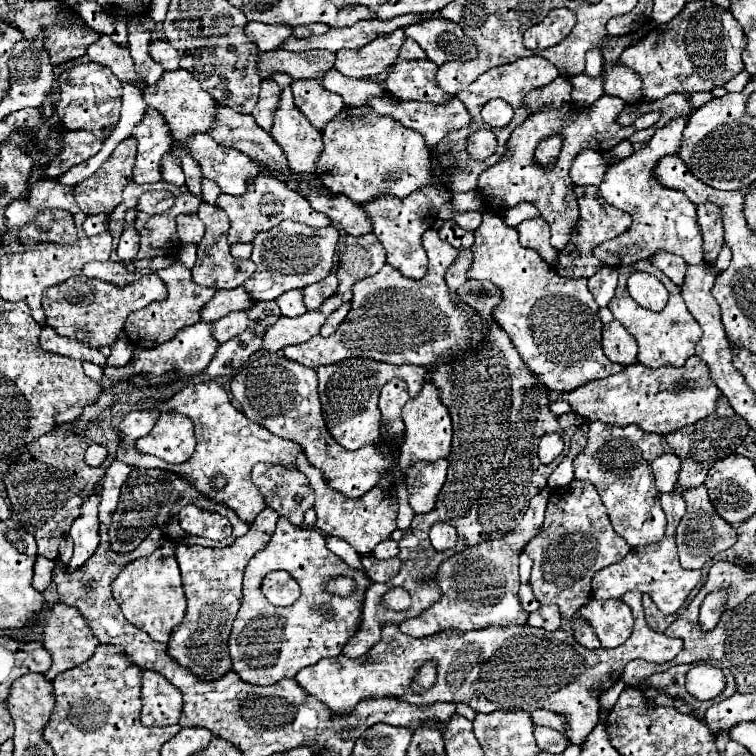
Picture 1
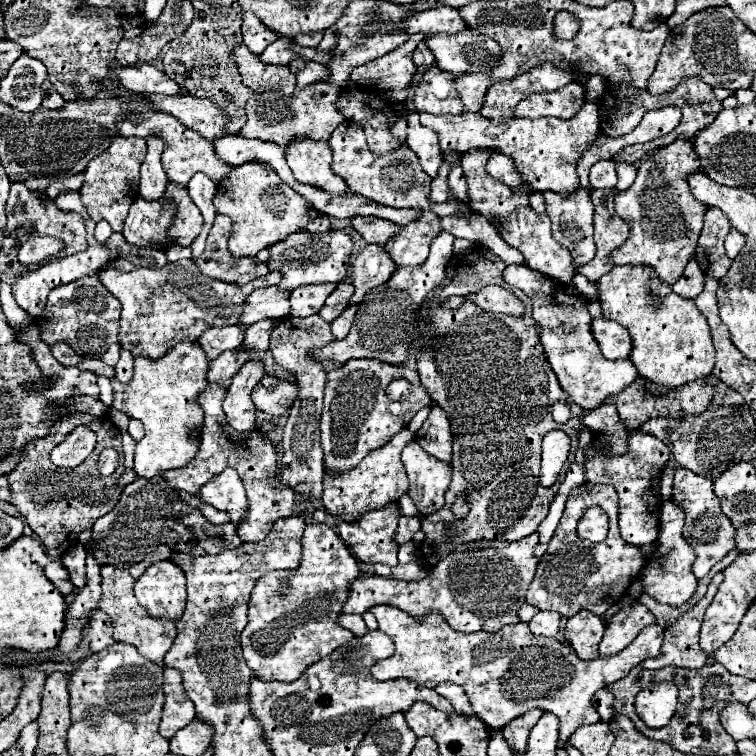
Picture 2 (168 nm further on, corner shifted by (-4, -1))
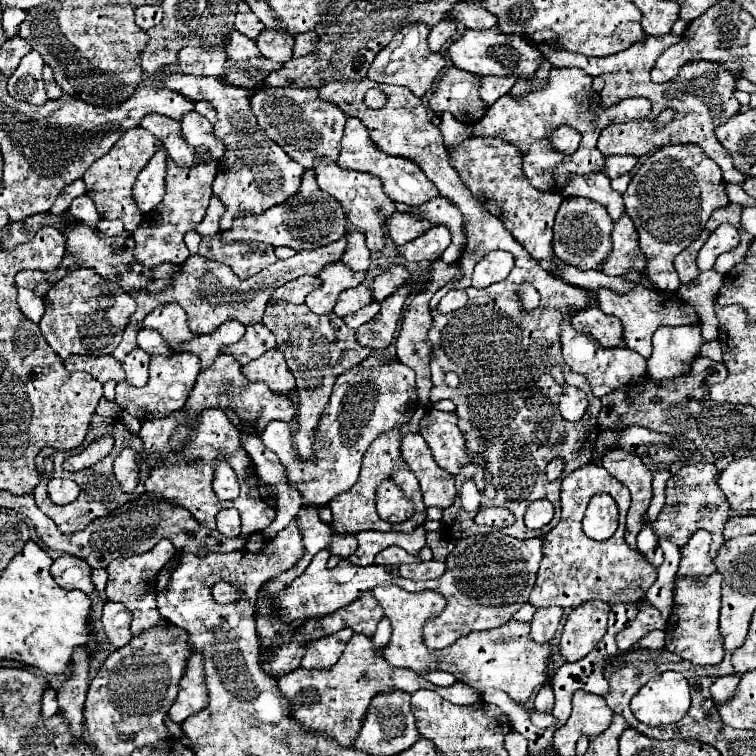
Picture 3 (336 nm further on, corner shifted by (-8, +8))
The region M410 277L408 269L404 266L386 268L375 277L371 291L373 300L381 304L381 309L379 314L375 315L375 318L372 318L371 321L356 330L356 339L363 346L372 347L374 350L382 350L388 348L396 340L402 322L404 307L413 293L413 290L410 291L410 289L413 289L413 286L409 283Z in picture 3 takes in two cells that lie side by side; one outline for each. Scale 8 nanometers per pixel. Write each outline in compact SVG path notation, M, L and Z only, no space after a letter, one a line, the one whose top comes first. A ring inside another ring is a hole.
M394 266L386 268L381 274L375 277L372 282L372 296L373 300L383 304L387 297L396 294L396 291L400 290L400 287L409 283L411 275L406 267Z
M410 283L400 287L396 294L387 297L381 304L379 314L371 321L358 327L356 339L363 346L375 349L386 349L392 345L397 338L402 322L404 307L413 293L413 286Z

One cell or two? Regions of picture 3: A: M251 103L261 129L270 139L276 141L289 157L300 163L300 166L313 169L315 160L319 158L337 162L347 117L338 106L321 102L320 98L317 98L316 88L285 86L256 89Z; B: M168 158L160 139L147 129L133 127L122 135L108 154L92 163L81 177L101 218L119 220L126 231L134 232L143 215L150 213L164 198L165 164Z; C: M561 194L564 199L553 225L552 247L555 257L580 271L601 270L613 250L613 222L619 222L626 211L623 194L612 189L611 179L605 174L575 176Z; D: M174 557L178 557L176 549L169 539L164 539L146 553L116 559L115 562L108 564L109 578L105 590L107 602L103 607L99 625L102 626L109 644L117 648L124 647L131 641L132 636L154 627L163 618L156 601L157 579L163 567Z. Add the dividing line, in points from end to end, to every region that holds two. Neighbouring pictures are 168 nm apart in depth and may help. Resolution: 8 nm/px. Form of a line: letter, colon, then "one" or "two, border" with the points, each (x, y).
A: one
B: two, border (162, 148), (149, 159), (135, 178), (131, 187), (131, 197), (137, 209), (143, 214)
C: two, border (564, 198), (577, 195), (599, 202), (613, 221)
D: two, border (107, 601), (121, 602), (128, 609), (132, 618), (130, 631), (133, 635)

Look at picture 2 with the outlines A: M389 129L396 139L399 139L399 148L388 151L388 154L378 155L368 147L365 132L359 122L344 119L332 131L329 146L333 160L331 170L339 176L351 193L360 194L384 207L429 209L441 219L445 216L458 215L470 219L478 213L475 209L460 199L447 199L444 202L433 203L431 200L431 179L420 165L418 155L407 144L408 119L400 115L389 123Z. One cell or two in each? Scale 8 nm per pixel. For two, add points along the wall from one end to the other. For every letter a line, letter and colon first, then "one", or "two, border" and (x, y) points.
A: one

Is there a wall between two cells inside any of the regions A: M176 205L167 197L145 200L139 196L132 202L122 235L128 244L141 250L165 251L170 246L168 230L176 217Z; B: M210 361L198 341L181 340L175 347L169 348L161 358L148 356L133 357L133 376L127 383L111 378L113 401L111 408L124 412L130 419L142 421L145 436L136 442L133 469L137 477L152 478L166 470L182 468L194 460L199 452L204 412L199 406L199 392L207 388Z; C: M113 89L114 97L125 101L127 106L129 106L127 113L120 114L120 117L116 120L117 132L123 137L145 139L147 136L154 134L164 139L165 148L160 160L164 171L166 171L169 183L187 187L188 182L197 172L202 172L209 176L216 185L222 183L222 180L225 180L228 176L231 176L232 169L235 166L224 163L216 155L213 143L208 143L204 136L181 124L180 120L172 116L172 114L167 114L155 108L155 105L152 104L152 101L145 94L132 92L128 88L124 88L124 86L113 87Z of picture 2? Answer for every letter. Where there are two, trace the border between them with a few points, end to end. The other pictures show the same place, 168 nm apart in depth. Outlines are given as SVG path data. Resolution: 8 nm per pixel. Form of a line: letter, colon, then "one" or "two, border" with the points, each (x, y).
A: one
B: one
C: one

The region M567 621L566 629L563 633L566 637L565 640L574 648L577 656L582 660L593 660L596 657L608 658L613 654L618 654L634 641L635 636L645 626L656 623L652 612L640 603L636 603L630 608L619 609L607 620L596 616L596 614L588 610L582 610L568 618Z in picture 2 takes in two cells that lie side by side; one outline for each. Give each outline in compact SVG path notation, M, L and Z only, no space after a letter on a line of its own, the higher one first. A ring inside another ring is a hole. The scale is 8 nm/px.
M640 603L619 609L606 620L604 634L599 645L599 657L608 658L624 650L635 636L656 620L652 612Z
M582 610L567 621L563 634L577 656L582 660L599 657L599 645L603 638L606 620L588 610Z

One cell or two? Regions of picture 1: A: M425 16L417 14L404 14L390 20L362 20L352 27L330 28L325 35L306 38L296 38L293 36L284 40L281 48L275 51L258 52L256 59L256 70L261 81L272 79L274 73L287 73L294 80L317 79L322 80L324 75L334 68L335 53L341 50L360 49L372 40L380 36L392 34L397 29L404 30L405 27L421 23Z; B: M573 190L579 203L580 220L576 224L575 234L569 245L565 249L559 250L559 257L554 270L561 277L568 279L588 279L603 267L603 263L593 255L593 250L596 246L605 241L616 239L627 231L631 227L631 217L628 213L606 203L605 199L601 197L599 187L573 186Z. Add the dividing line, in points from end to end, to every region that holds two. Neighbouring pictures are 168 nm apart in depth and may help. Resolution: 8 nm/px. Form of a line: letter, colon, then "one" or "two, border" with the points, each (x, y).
A: two, border (280, 48), (295, 52), (327, 49), (334, 54)
B: one

